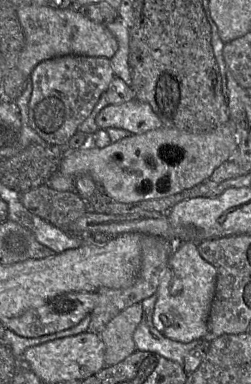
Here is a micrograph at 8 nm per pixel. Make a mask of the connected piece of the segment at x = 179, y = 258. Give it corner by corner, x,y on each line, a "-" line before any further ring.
176,243
156,291
152,314
155,328
164,336
179,342
204,339
208,315
215,294
217,270
204,260
197,243

